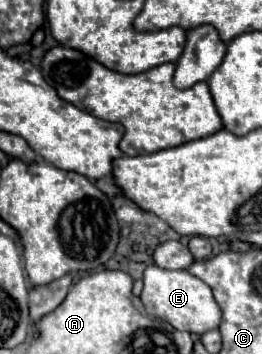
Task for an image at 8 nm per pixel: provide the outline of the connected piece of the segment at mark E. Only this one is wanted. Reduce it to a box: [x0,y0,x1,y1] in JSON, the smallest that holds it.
[141,265,221,335]

